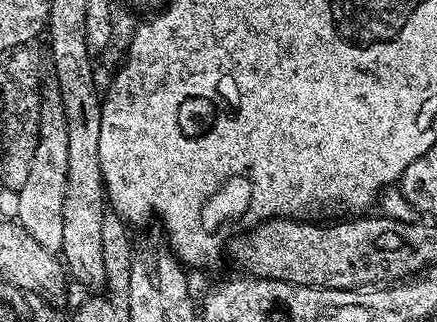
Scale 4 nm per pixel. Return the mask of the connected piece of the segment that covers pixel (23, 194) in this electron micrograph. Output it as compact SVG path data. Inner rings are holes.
M52 76L42 79L42 103L40 104L40 124L38 125L38 143L32 156L32 166L28 168L28 180L16 191L18 198L17 221L30 233L45 250L61 251L64 240L64 196L66 195L66 177L68 176L68 124L64 120L64 104L60 96L58 81Z

